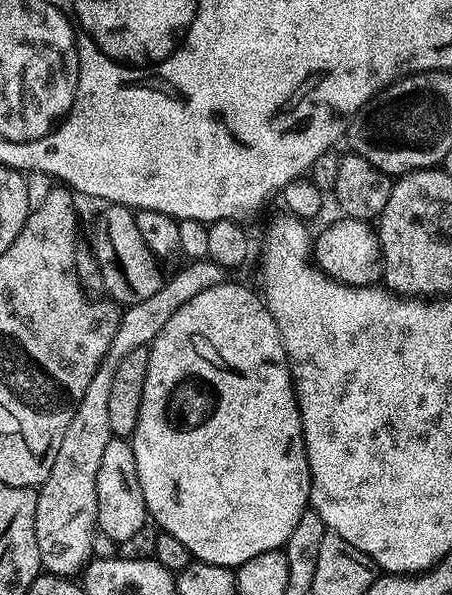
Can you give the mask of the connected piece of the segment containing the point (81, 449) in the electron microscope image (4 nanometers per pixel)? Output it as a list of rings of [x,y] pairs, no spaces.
[[[209,258],[191,260],[183,265],[171,280],[169,277],[162,283],[152,298],[129,305],[119,315],[116,334],[99,362],[96,374],[92,374],[92,382],[88,382],[88,390],[84,390],[84,398],[80,398],[76,406],[76,414],[72,414],[72,422],[68,422],[64,438],[60,438],[60,450],[56,454],[56,462],[52,462],[52,474],[48,474],[46,481],[37,489],[36,542],[40,546],[42,566],[47,573],[70,578],[91,559],[92,538],[98,526],[96,470],[100,470],[100,457],[112,438],[108,426],[108,394],[112,391],[116,366],[120,366],[132,350],[147,347],[156,334],[164,330],[168,318],[184,306],[184,302],[192,302],[196,294],[212,290],[212,286],[227,283],[227,269]]]

